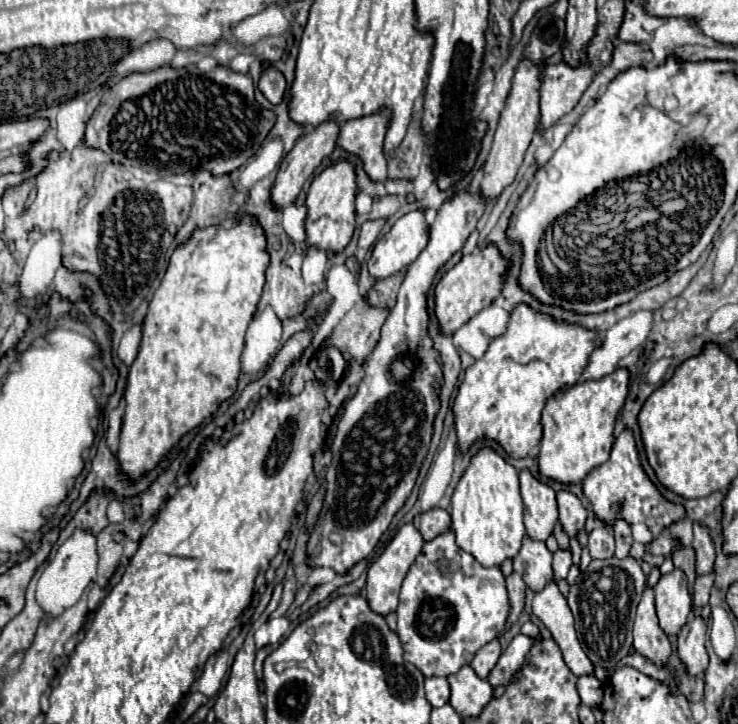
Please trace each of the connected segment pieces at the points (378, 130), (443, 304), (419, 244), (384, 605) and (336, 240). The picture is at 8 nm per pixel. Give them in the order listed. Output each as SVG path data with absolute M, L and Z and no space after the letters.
M388 114L346 122L340 126L336 140L336 148L362 160L362 168L372 182L386 182L386 158L382 154L384 122L388 122Z
M488 246L462 260L450 268L434 288L434 314L442 334L454 334L462 324L466 324L480 310L490 306L502 290L502 274L506 270L506 260L500 256L496 246Z
M414 210L402 216L388 234L384 234L368 260L370 276L390 278L394 272L410 266L420 250L428 242L428 232L424 228L424 212Z
M404 524L404 526L396 532L396 536L392 538L392 542L386 546L386 550L380 554L380 558L370 566L370 570L368 570L368 580L366 580L366 600L368 600L370 608L372 608L376 614L386 616L386 614L390 614L390 612L396 610L402 580L404 580L408 568L414 564L416 556L420 554L422 546L424 546L424 540L420 538L420 532L414 528L414 524Z
M342 160L334 166L326 168L318 178L314 178L308 196L306 196L306 246L308 248L322 248L324 252L340 254L354 232L356 226L356 212L354 212L354 198L356 198L356 182L354 182L354 168L350 162Z

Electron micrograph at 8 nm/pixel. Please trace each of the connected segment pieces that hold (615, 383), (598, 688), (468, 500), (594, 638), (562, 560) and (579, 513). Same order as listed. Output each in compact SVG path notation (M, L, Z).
M618 368L600 380L576 384L556 394L556 398L548 402L542 414L538 472L550 480L570 486L580 484L596 466L604 464L614 444L612 432L626 394L628 394L628 370L624 368Z
M578 676L576 682L578 694L586 706L598 706L600 704L600 694L602 694L602 682L596 676Z
M492 448L480 450L472 460L464 476L460 478L452 504L452 530L456 544L472 554L482 566L502 566L504 560L514 558L520 552L526 536L522 524L522 500L518 486L518 470L504 462Z
M608 558L592 560L584 572L584 578L570 586L568 606L576 620L576 634L582 650L588 654L592 664L612 666L622 660L632 646L632 622L640 594L646 588L646 576L634 558Z
M558 550L554 554L554 562L552 562L552 568L554 568L554 578L566 578L568 570L572 566L572 554L570 552L564 552L564 550Z
M562 490L556 494L558 498L558 512L560 518L558 522L562 524L562 530L572 538L578 536L580 530L584 528L584 522L588 518L588 510L584 510L584 504L578 496L574 496L568 490Z

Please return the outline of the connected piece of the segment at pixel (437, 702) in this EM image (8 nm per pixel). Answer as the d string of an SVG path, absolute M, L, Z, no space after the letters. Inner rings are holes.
M428 678L426 680L426 700L438 708L444 706L450 698L450 686L446 678Z

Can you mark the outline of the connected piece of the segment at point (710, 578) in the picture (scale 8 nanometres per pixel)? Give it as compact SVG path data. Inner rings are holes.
M714 574L698 576L698 578L696 578L696 584L694 584L694 606L696 606L696 608L708 606L708 596L710 596L712 582L714 582Z

